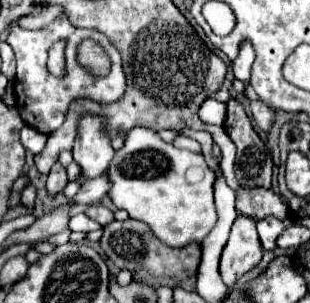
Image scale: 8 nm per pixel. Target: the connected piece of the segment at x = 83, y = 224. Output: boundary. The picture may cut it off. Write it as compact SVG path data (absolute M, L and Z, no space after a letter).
M76 214L74 218L70 218L68 226L70 226L70 230L74 230L74 232L90 232L90 230L100 230L100 224L98 224L98 222L94 222L94 220L90 220L86 214Z

